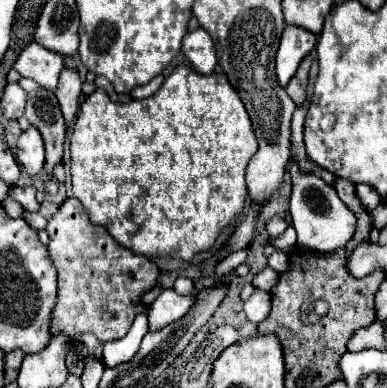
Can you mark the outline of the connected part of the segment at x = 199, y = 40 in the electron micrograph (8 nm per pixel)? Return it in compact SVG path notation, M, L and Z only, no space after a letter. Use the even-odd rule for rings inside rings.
M202 27L192 33L186 33L186 37L182 41L182 53L196 67L196 71L204 73L204 75L212 73L218 63L214 41Z

